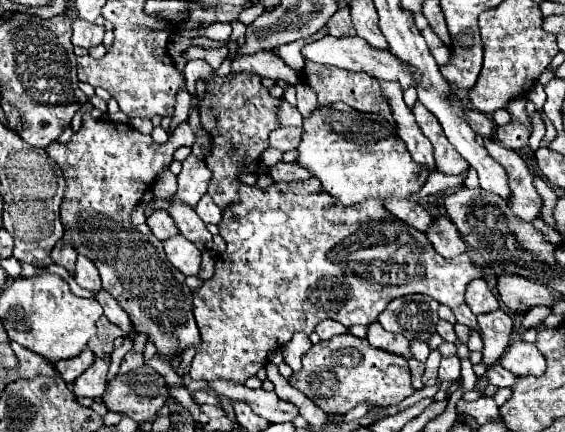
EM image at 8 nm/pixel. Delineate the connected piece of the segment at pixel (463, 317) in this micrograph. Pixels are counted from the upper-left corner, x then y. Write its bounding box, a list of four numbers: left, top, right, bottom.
[451,304,479,330]

